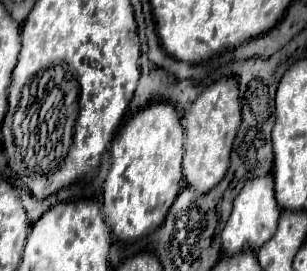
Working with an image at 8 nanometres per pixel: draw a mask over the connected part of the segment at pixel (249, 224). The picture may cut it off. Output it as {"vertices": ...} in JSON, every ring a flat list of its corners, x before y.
{"vertices":[[268,174,268,176,252,178,250,182,246,182,246,186,240,190,238,198,234,200,232,214,230,214,230,218,224,226,224,232,222,232,222,246,224,246,226,254,236,254,244,246,248,246,252,250,258,250,276,232,278,218,280,218,280,208,278,208,276,198,274,198,272,176]]}

